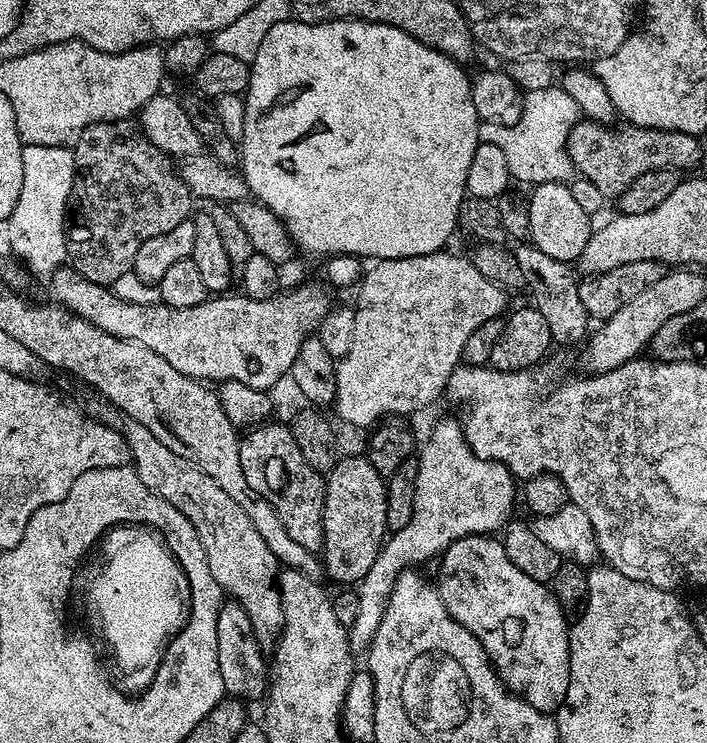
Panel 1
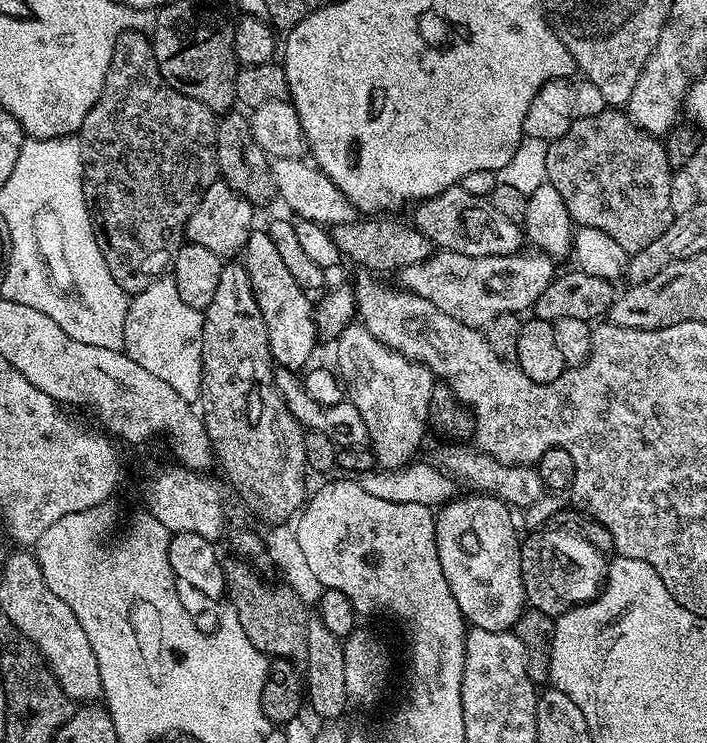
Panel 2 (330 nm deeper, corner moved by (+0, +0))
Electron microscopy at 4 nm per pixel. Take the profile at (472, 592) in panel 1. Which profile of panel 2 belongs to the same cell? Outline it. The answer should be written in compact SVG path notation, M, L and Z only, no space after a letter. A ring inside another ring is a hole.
M494 494L475 495L457 495L435 513L438 558L465 621L474 628L506 632L515 627L526 609L520 569L522 540L516 537L509 505Z

